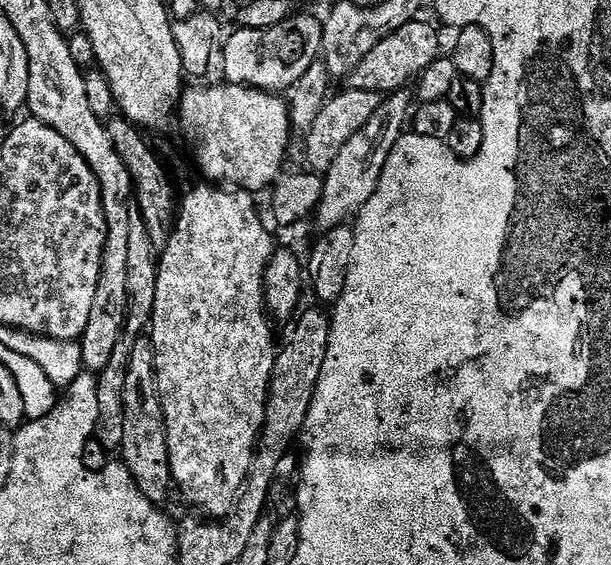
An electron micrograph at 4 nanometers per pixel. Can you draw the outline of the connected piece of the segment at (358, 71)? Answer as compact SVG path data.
M417 18L406 26L402 26L402 30L378 42L378 46L374 46L374 50L370 50L370 54L366 54L364 61L354 69L351 76L347 77L347 87L381 94L391 94L407 89L409 87L407 84L412 79L411 84L421 77L441 55L440 36L436 33L437 25L432 24L427 24L424 18Z

